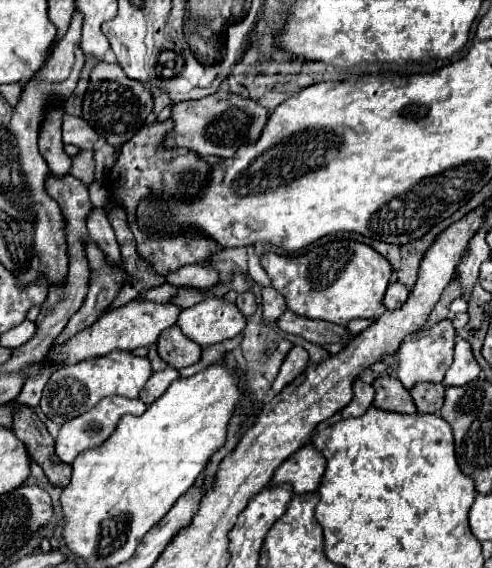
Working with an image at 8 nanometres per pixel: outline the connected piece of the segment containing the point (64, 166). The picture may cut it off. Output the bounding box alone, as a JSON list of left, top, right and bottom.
[39,109,71,173]

